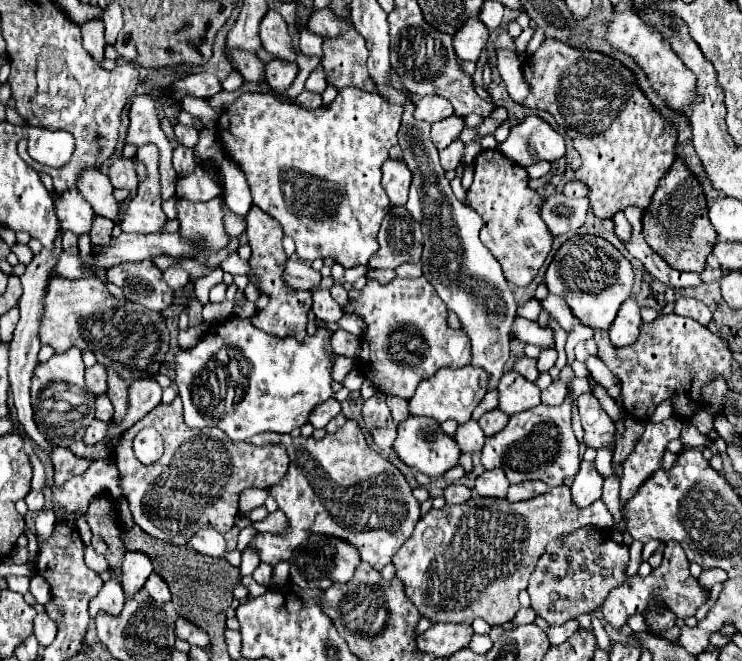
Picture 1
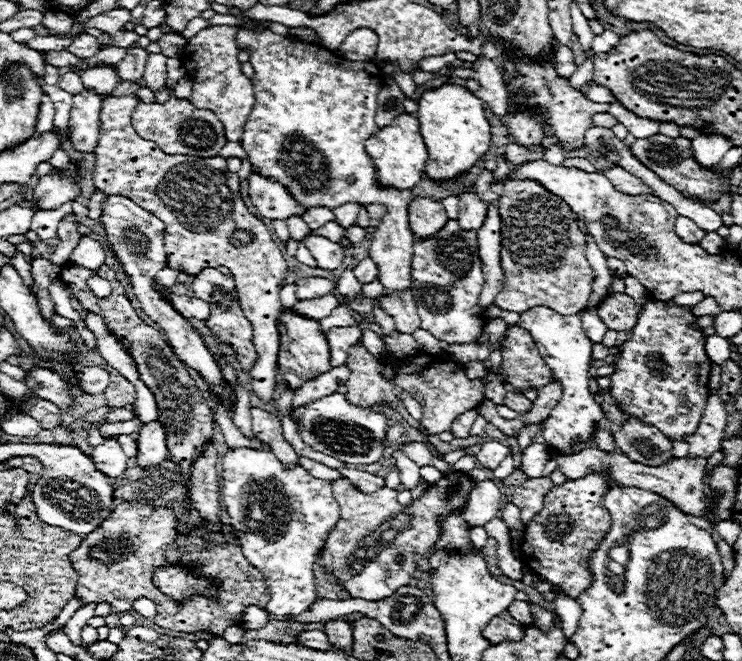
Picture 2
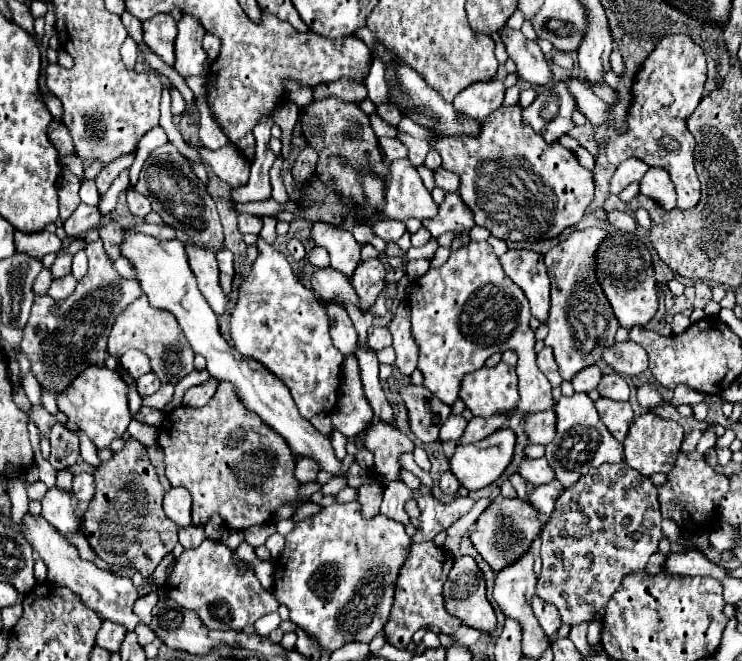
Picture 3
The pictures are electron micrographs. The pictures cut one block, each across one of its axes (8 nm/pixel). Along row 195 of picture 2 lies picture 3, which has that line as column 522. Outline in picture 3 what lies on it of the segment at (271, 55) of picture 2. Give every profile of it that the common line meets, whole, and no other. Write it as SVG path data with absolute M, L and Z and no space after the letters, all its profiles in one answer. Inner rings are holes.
M468 242L452 250L442 268L428 270L414 282L408 306L412 310L414 336L420 346L418 368L424 374L424 386L440 400L454 404L460 398L460 386L468 372L482 368L494 352L512 350L518 354L520 410L534 414L554 406L550 382L536 364L530 302L520 286L506 276L500 258L488 242Z

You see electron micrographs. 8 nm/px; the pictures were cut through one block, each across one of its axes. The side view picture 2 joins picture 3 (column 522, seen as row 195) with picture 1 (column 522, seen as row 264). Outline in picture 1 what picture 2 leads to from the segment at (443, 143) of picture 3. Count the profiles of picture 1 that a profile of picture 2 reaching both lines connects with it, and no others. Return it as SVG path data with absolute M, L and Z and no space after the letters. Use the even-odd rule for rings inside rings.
M482 150L474 160L474 182L464 200L466 206L482 216L484 226L480 240L500 262L504 278L516 286L528 286L532 282L552 246L552 236L540 220L542 198L536 190L528 188L528 180L526 170L512 164L512 160L508 160L500 150Z

